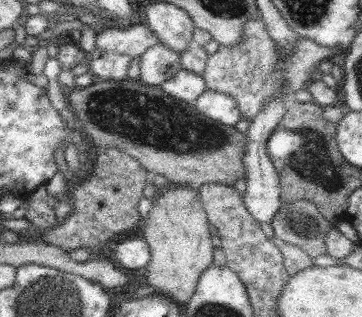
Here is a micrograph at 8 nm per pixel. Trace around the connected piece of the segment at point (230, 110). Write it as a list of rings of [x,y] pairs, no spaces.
[[[208,89],[195,104],[197,109],[207,115],[209,119],[227,126],[235,126],[237,122],[245,119],[241,108],[237,105],[237,99],[233,98],[231,94]]]

